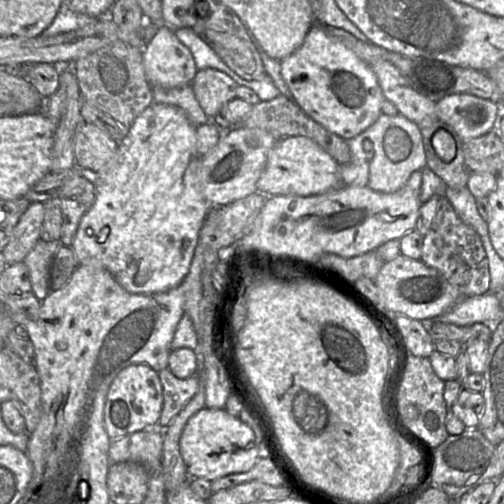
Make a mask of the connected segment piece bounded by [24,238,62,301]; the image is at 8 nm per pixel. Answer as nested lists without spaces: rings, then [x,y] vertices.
[[[40,238],[24,259],[29,270],[32,292],[40,301],[44,300],[51,291],[51,264],[61,245],[59,240],[47,242]]]

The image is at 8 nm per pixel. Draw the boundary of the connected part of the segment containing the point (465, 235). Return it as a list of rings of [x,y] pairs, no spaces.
[[[443,196],[428,233],[423,237],[420,260],[438,270],[460,293],[461,297],[484,295],[490,289],[488,259],[479,235],[456,214],[449,200]]]

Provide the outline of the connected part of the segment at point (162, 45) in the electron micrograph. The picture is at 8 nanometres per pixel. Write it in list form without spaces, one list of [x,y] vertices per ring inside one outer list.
[[[162,25],[153,38],[143,46],[144,70],[151,87],[175,88],[191,84],[197,72],[191,51],[180,42],[174,31]]]

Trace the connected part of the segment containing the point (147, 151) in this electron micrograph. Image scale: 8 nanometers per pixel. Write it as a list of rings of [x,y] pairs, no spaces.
[[[157,102],[150,104],[133,121],[126,136],[119,142],[118,151],[113,160],[97,174],[93,175],[93,182],[96,187],[95,202],[81,218],[71,245],[78,265],[101,266],[107,269],[127,292],[133,294],[160,293],[181,285],[189,272],[198,242],[199,232],[210,211],[210,205],[205,200],[201,191],[200,173],[202,158],[203,156],[196,149],[196,126],[188,119],[185,111],[171,104]]]

